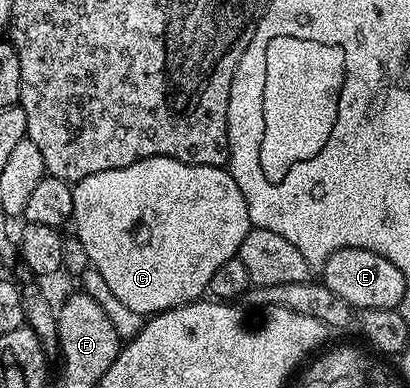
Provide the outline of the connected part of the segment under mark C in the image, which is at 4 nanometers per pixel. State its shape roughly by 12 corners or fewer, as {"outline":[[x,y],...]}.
{"outline":[[145,157],[72,186],[131,311],[204,298],[251,228],[228,168]]}

